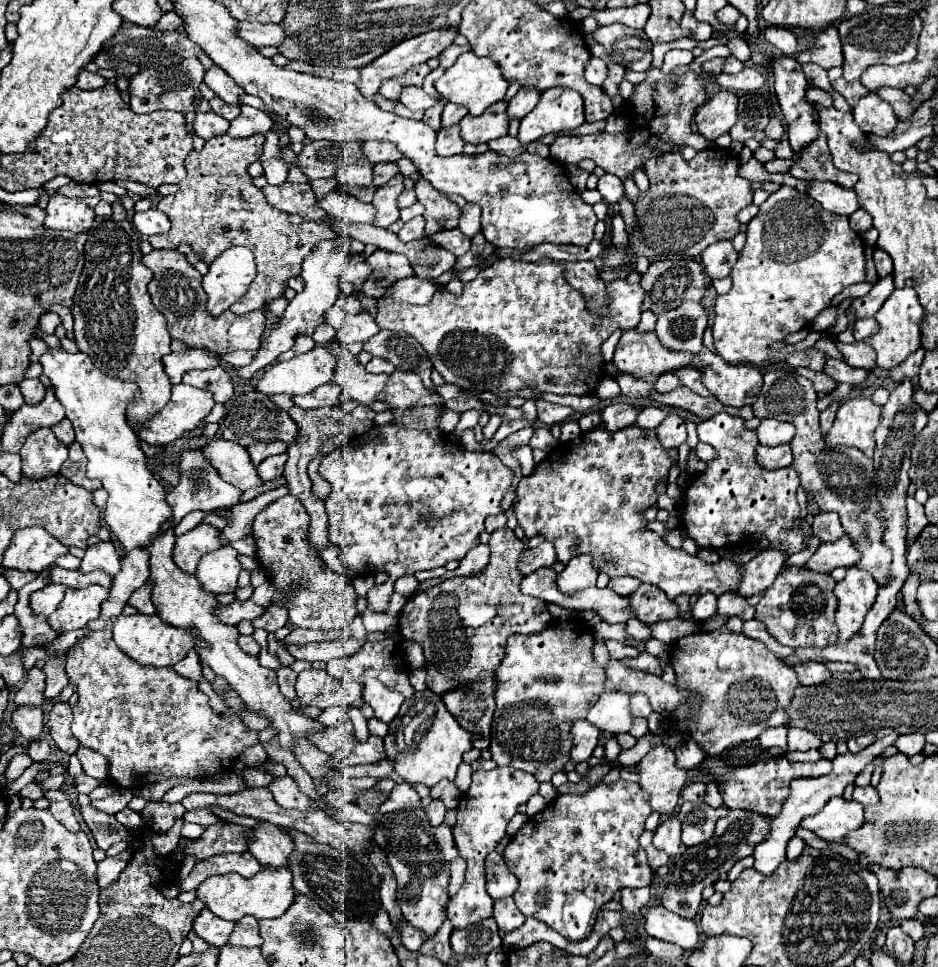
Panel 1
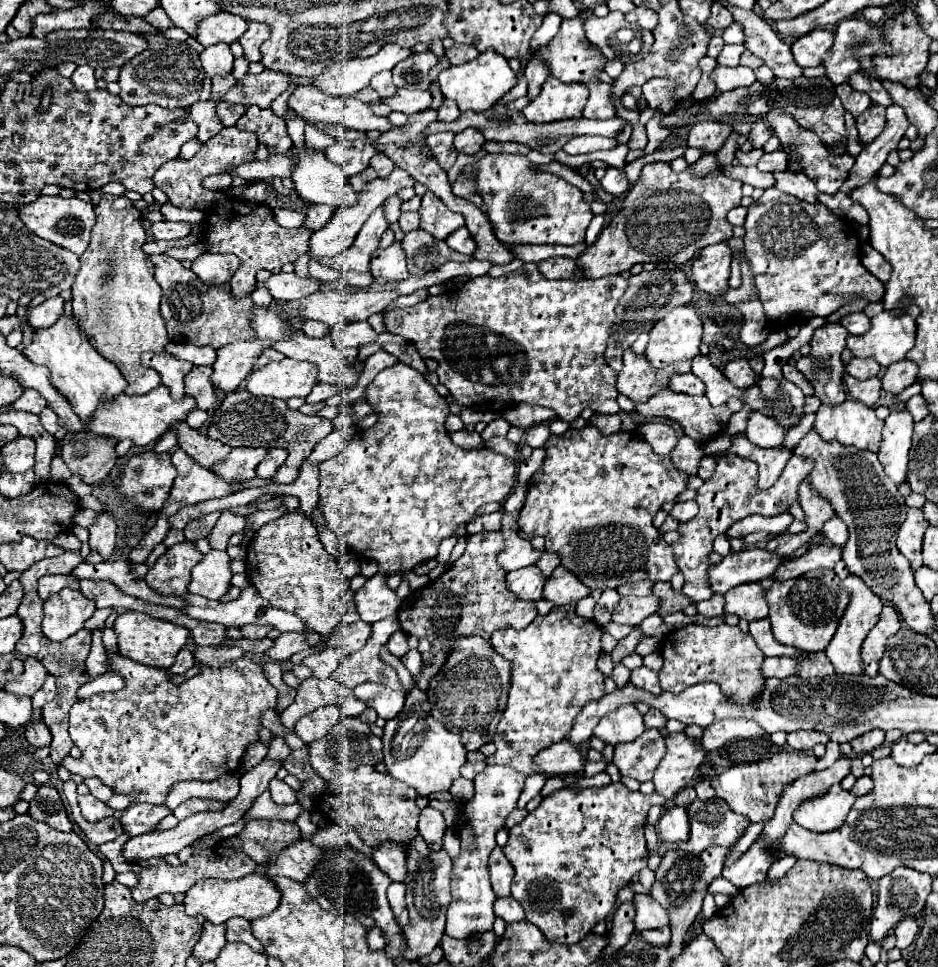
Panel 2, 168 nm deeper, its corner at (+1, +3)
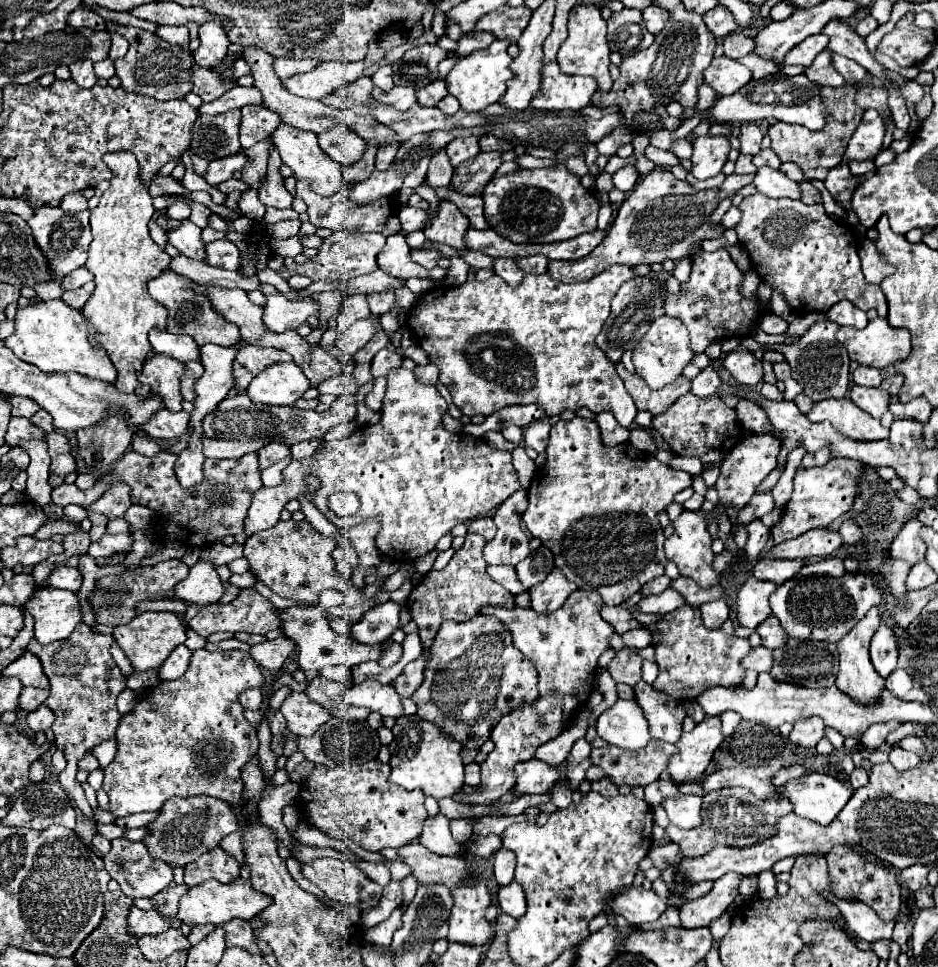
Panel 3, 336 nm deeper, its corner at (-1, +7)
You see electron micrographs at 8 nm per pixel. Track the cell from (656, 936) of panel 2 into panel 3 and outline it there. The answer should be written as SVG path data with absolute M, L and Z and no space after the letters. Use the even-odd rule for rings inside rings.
M669 907L663 917L659 917L659 921L653 921L653 923L647 923L643 925L641 929L643 931L657 931L657 929L669 929L669 927L681 927L681 921L679 921L679 909L673 909Z

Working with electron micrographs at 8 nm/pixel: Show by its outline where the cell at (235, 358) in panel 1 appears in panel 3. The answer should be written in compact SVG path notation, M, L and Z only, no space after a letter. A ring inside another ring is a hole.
M151 331L149 343L155 353L169 355L181 363L199 359L199 345L193 341L193 337L187 335L173 335L167 331Z

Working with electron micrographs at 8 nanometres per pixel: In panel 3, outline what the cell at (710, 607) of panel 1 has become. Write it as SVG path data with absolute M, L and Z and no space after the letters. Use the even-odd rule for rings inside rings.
M723 599L703 603L699 609L701 609L703 623L707 627L721 627L723 621L729 617L729 607L727 607L727 603Z

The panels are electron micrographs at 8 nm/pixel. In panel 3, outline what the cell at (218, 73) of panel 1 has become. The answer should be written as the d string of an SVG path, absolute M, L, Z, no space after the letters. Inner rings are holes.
M215 21L203 23L199 27L199 41L201 41L199 49L193 53L197 65L211 69L213 65L221 63L227 57L229 39L219 23L215 23Z

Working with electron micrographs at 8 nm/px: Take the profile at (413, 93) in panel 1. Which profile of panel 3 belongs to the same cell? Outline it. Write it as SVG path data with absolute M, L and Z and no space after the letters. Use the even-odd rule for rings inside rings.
M393 87L391 91L387 93L381 93L381 89L373 89L373 97L383 103L383 105L391 105L399 111L407 111L411 109L415 103L417 103L417 95L415 95L415 89L411 87Z

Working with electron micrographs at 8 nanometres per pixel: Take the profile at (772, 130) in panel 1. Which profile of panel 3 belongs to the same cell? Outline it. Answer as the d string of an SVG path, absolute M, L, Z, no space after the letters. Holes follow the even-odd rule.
M745 123L741 125L741 135L739 135L739 141L741 141L741 153L747 153L747 155L757 155L761 151L761 139L763 139L763 129L755 123Z

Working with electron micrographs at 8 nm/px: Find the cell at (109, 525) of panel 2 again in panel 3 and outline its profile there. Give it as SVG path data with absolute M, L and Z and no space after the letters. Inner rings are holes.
M119 483L119 485L115 485L115 489L109 489L107 493L103 493L87 509L91 513L101 513L107 519L115 519L115 517L123 517L123 513L129 509L129 505L131 505L129 489L127 489L127 485Z

